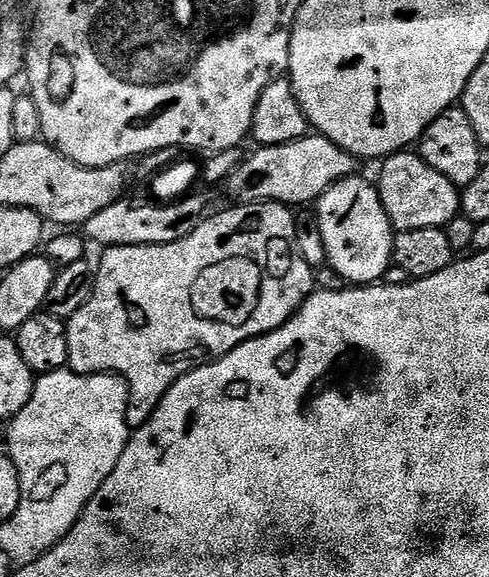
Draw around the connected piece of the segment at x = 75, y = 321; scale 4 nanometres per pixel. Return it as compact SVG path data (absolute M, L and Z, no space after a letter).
M245 203L242 205L234 205L228 211L219 211L216 213L208 214L204 219L201 226L193 229L193 233L189 233L189 237L181 237L181 241L173 241L165 245L149 245L148 247L109 247L102 252L103 256L100 257L99 263L97 262L97 270L95 272L95 288L89 297L89 301L85 301L85 305L81 305L81 309L77 309L77 313L73 313L71 319L66 320L67 324L67 340L69 341L69 357L67 358L67 367L70 370L77 372L78 375L105 375L113 374L119 376L120 379L127 381L129 388L129 398L127 401L127 421L132 428L145 425L145 421L149 421L149 417L157 409L157 405L165 397L167 390L179 380L182 375L187 375L196 367L204 367L207 363L213 363L215 360L225 357L233 349L237 349L237 345L241 345L245 341L255 339L259 335L268 335L270 331L276 331L279 327L284 327L295 316L295 312L303 306L303 300L308 299L310 295L316 290L315 284L316 272L308 265L301 257L301 249L297 249L297 229L295 228L296 212L288 207L285 203Z

